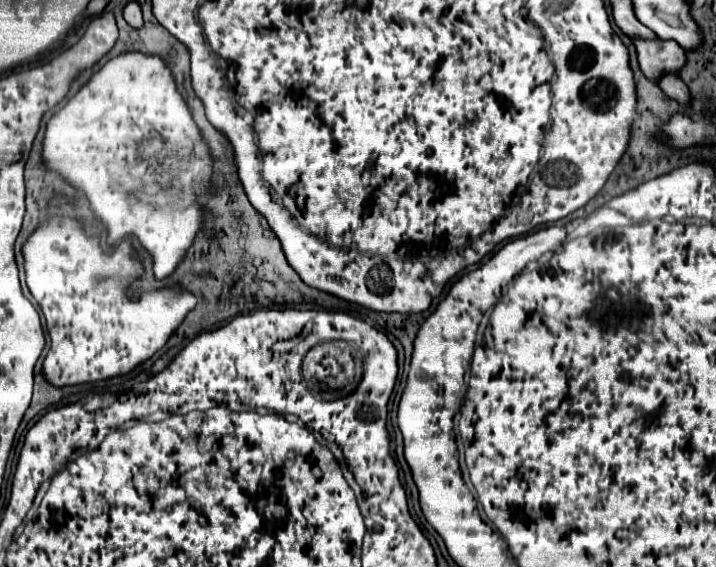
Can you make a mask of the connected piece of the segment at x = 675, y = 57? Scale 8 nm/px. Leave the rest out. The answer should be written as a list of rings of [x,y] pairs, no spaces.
[[[630,37],[636,53],[638,53],[638,63],[642,73],[654,83],[654,77],[658,79],[660,73],[670,71],[670,73],[678,73],[678,69],[684,65],[686,57],[684,57],[684,49],[672,41],[672,39],[634,39]]]

